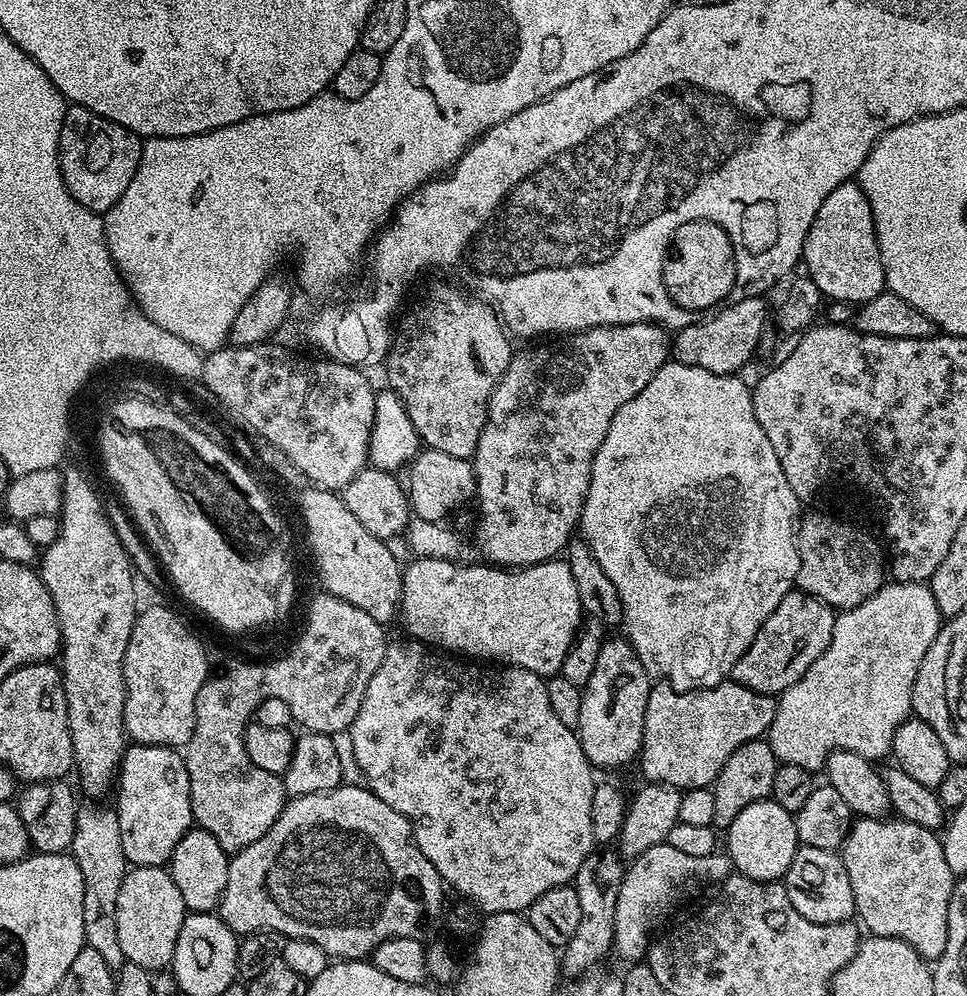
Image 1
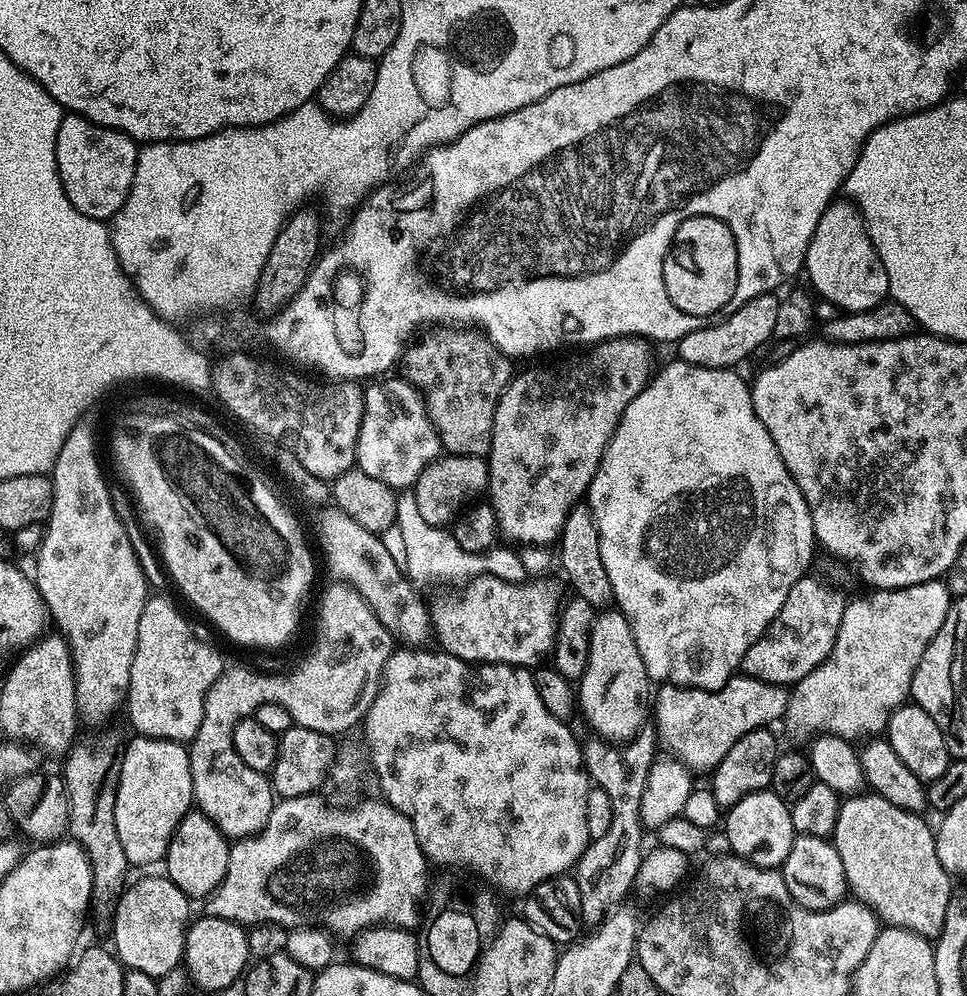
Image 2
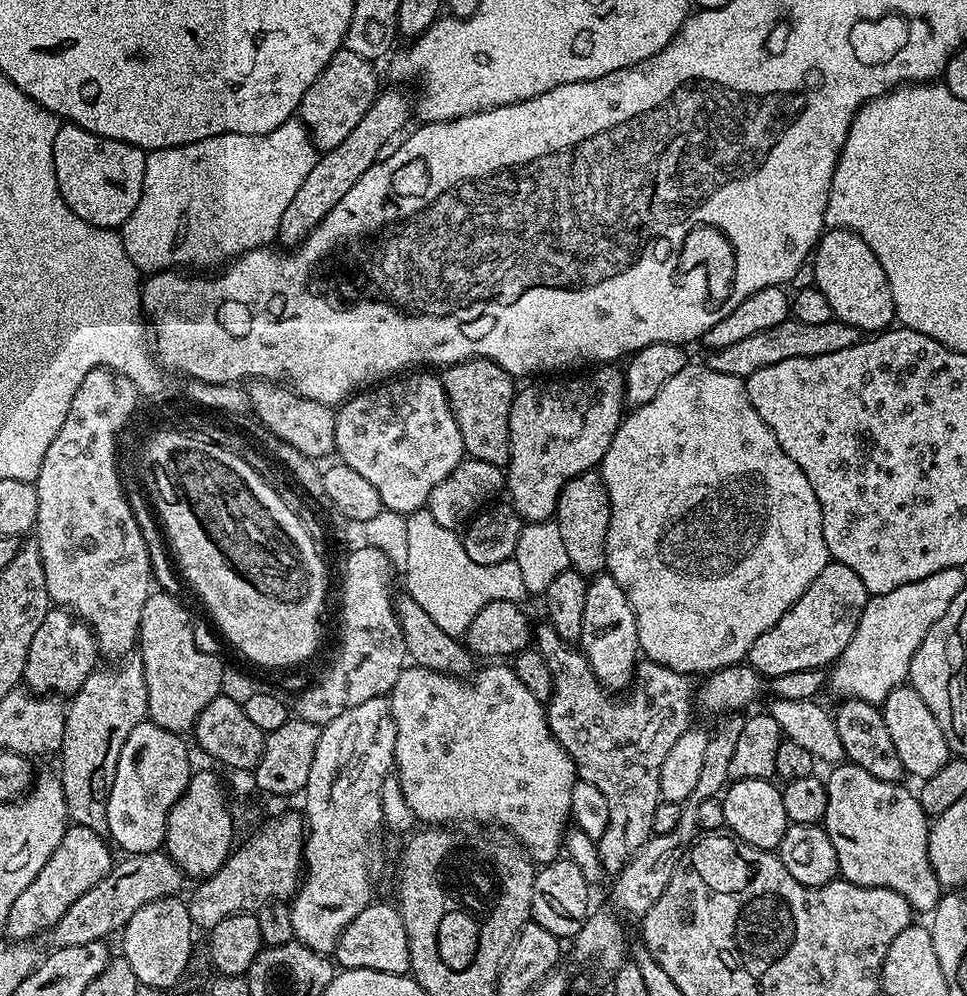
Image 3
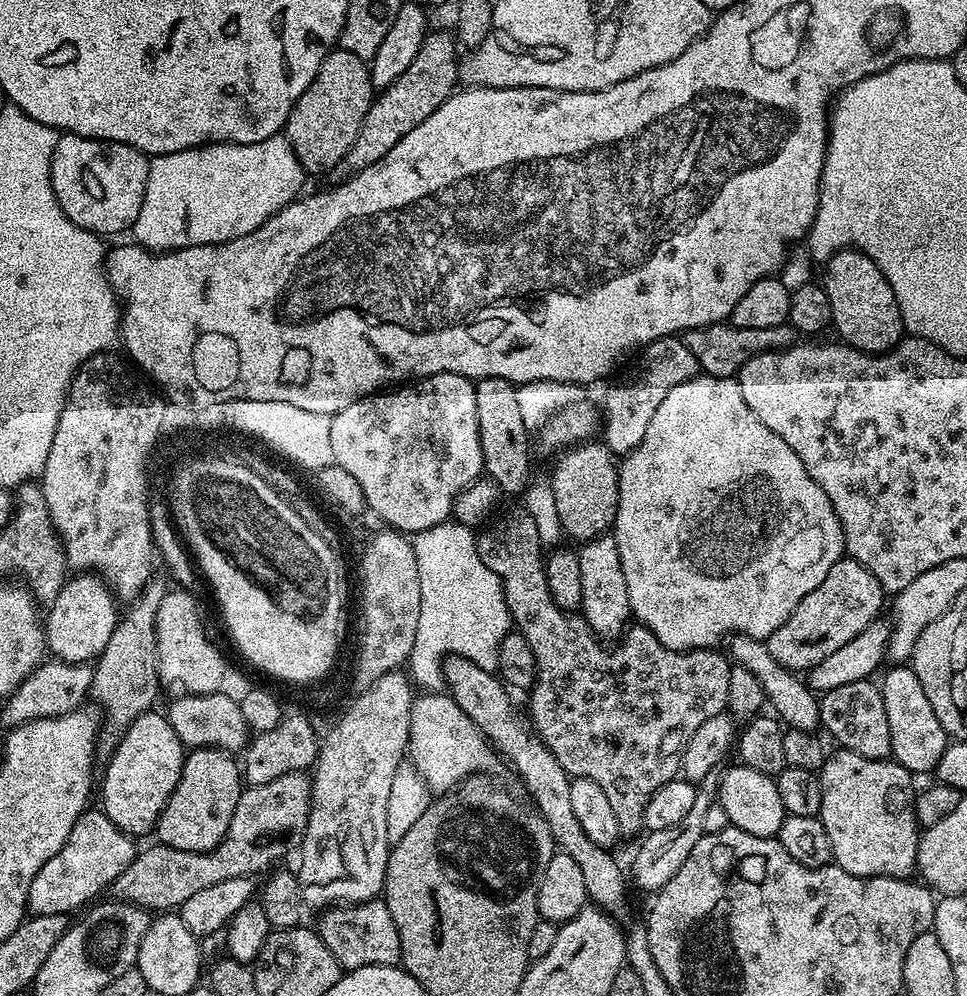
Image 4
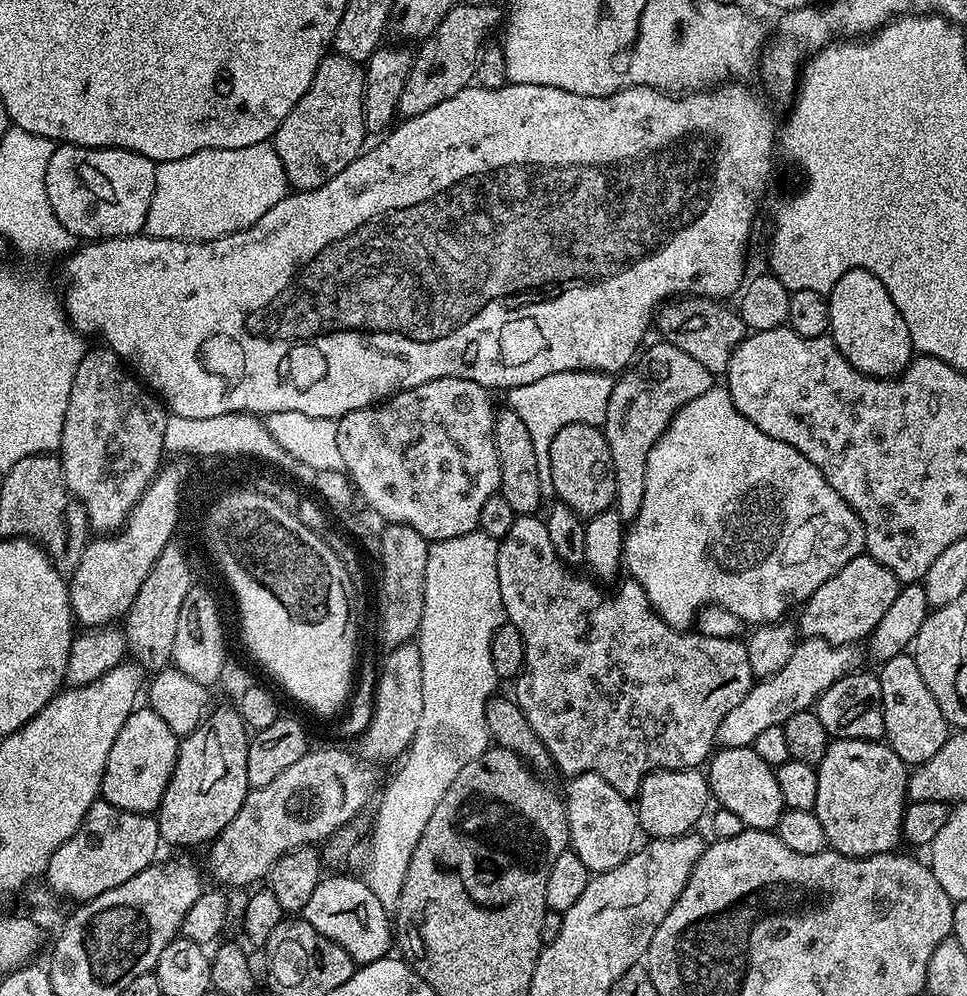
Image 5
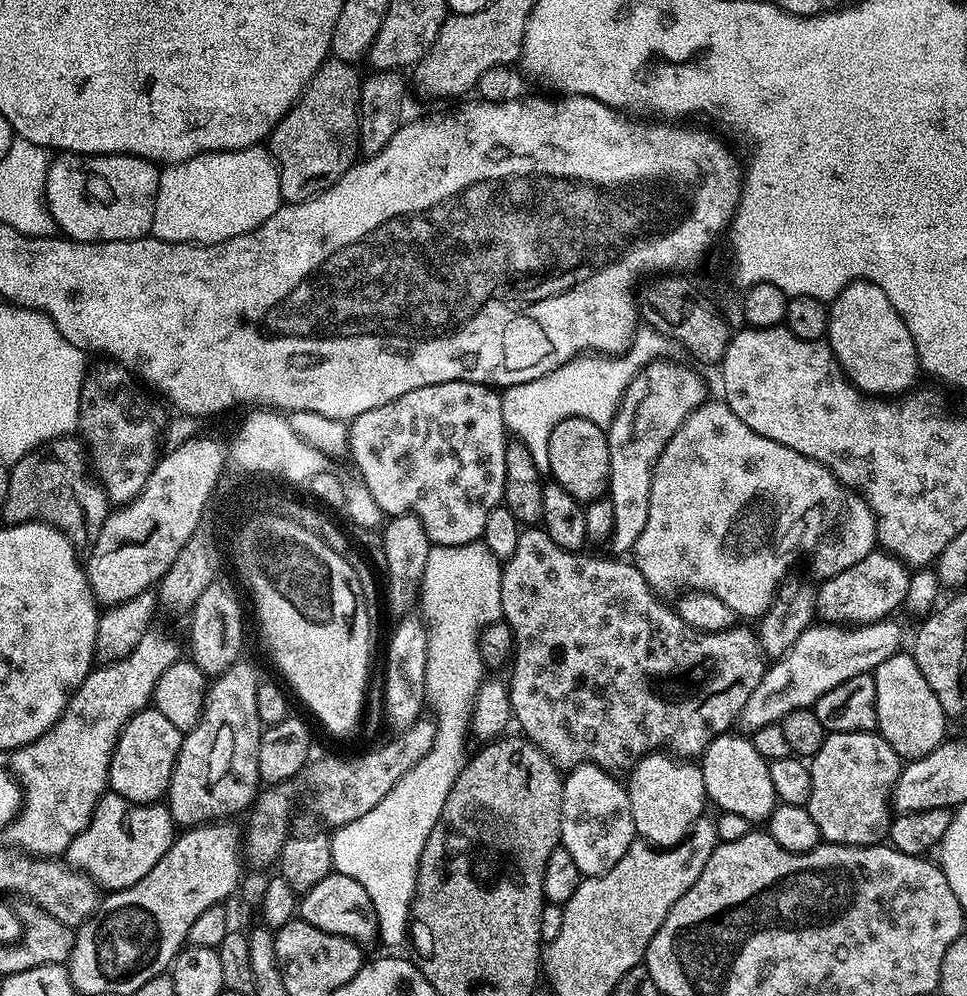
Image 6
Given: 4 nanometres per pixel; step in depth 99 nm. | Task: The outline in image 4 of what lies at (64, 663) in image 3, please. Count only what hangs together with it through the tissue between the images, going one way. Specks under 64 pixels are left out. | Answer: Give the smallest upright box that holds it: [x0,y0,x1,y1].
[43,574,118,664]

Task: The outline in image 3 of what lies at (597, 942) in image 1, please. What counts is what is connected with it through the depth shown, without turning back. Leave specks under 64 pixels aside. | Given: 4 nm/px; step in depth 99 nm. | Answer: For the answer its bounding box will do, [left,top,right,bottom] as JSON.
[534,622,694,874]

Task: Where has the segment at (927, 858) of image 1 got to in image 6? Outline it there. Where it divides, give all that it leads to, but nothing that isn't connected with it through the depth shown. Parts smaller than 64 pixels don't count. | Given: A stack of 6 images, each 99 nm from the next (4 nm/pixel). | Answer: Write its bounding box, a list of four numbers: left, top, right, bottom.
[806,732,902,844]

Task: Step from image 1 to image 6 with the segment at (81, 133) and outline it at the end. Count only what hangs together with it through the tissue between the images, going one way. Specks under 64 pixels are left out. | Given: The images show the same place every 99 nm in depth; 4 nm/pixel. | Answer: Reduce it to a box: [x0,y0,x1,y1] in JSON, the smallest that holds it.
[44,152,161,244]

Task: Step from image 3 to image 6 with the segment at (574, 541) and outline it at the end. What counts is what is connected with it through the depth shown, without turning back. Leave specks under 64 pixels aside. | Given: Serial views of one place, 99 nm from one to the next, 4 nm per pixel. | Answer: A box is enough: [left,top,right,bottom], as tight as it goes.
[547,418,610,504]

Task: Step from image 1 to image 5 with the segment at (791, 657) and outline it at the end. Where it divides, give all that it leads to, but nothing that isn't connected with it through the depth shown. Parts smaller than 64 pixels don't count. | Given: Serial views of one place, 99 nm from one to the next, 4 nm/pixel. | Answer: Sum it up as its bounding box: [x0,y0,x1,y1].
[798,554,901,646]

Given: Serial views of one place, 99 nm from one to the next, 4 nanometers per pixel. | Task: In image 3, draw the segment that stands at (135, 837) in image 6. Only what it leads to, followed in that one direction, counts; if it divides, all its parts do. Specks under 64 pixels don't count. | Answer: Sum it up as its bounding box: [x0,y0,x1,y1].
[6,824,114,942]

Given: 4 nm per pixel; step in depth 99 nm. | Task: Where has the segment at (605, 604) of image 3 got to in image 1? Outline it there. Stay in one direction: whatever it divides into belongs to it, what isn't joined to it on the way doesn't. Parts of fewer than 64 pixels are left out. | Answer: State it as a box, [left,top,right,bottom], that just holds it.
[578,639,653,769]

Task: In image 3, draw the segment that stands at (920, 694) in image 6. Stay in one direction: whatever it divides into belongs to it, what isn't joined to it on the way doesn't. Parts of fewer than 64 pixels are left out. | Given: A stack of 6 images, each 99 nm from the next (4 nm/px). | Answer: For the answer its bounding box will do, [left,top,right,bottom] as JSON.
[882,686,950,778]

